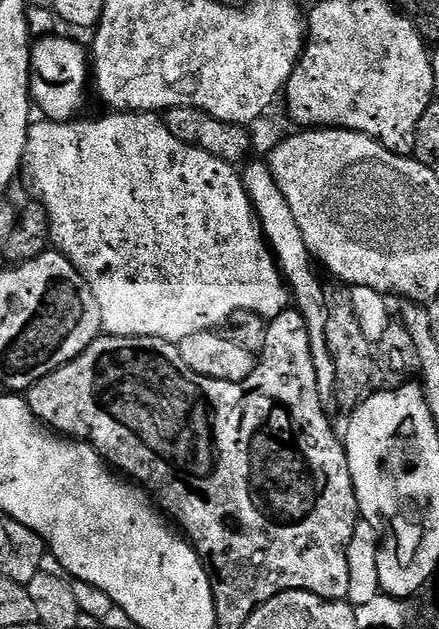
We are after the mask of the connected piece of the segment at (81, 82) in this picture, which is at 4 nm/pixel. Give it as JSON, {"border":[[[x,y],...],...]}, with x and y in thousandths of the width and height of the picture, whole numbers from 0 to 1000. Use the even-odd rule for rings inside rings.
{"border":[[[114,56],[73,73],[66,87],[71,111],[71,154],[116,192],[162,192],[194,167],[194,140],[207,135],[207,91],[175,65],[157,59]]]}

